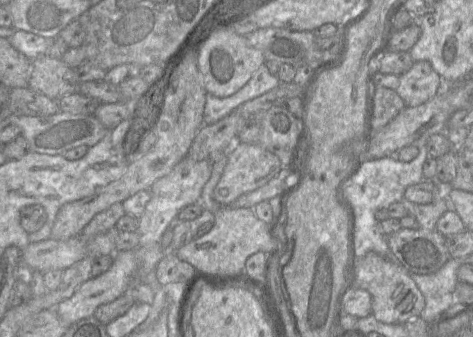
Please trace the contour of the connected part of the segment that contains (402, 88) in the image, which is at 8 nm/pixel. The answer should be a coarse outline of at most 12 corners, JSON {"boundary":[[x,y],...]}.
{"boundary":[[417,61],[396,89],[406,107],[431,100],[444,89],[428,61]]}

